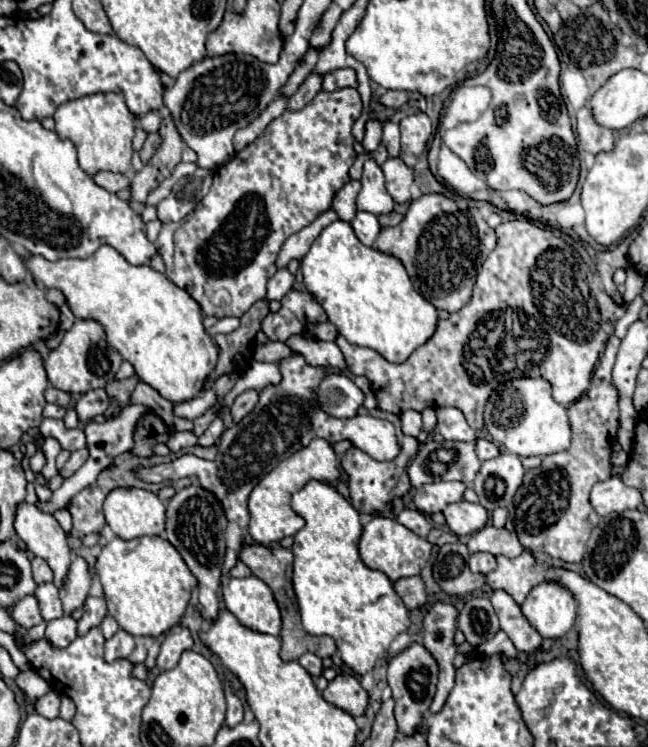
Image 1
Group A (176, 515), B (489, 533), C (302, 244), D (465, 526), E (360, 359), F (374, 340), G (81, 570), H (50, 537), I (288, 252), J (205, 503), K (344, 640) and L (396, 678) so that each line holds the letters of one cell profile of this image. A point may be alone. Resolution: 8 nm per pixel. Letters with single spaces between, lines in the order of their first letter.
A J
B
C I
D
E
F
G
H
K
L

